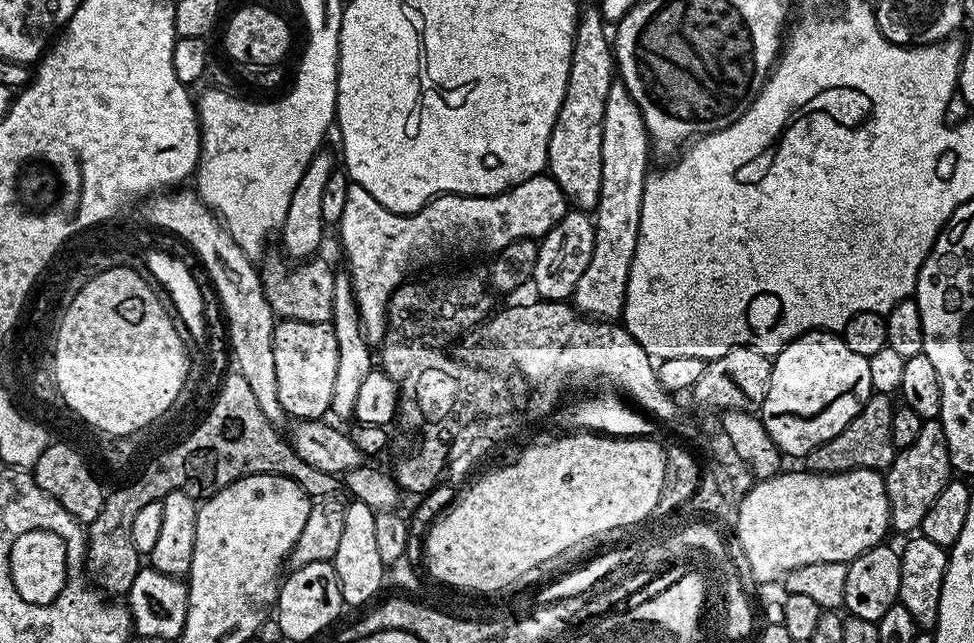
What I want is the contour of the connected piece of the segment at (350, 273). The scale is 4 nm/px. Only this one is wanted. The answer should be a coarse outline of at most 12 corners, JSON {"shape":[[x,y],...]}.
{"shape":[[547,174],[392,212],[349,183],[338,225],[369,345],[388,299],[447,256],[542,238],[570,211]]}

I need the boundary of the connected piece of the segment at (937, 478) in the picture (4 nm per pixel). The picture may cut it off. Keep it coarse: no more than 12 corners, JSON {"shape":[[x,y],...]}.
{"shape":[[926,420],[886,469],[893,529],[912,534],[953,475]]}

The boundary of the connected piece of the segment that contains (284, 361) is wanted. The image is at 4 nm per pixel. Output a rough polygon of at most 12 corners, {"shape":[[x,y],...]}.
{"shape":[[280,320],[278,402],[329,415],[338,370],[331,323]]}

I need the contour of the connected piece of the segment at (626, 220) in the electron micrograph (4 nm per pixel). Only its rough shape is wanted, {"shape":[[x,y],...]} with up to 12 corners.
{"shape":[[606,94],[594,250],[570,297],[615,321],[638,246],[650,137]]}

